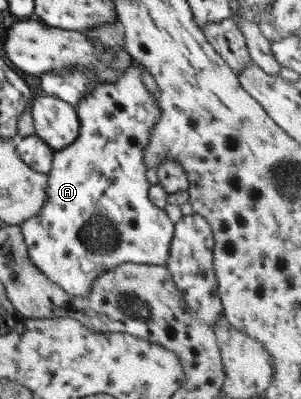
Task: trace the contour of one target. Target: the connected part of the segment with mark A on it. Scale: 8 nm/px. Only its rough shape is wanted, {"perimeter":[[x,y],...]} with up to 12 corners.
{"perimeter":[[131,63],[75,104],[30,262],[83,297],[120,263],[164,265],[148,198],[160,111]]}

